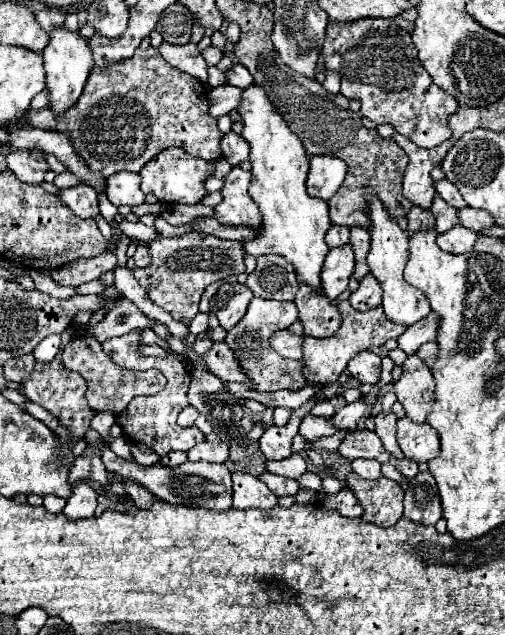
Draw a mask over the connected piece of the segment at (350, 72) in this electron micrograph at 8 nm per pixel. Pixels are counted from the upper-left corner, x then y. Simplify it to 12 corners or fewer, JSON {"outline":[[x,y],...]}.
{"outline":[[396,20],[328,24],[324,68],[422,148],[458,102]]}

